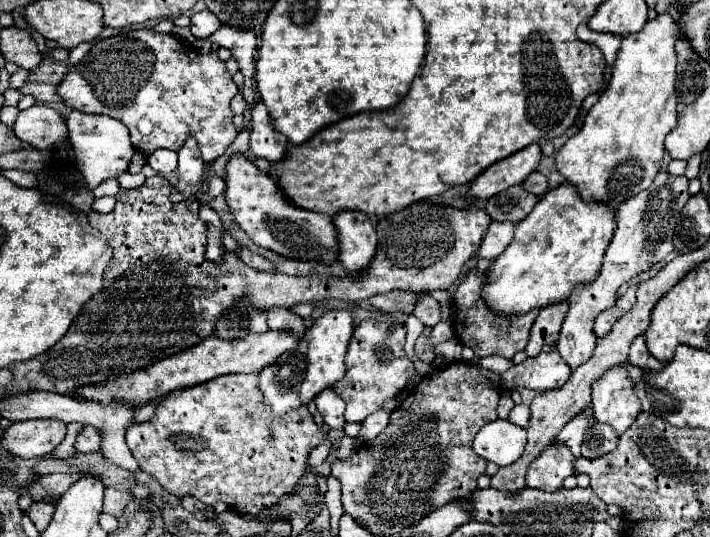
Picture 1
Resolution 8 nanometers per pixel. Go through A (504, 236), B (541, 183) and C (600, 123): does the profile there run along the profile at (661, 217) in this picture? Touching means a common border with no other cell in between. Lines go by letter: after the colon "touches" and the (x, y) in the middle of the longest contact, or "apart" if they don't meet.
A: apart
B: apart
C: touches (639, 192)

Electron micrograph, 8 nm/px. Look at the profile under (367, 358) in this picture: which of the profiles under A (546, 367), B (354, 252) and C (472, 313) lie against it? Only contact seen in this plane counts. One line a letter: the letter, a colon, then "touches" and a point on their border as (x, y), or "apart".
A: apart
B: apart
C: apart

